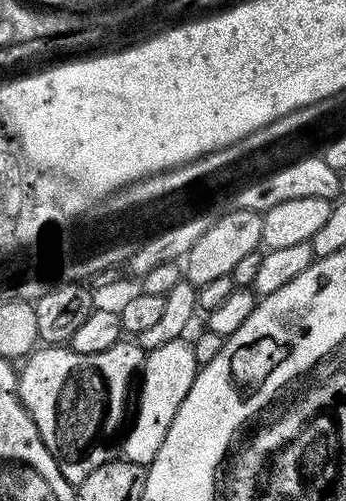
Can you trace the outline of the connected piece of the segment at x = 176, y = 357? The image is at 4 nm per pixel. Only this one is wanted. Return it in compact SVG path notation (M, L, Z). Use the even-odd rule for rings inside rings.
M171 341L151 350L144 358L142 372L144 382L140 385L140 406L136 409L136 422L133 423L132 430L124 437L122 457L130 463L147 467L158 455L166 439L166 431L170 431L170 423L174 423L174 415L178 415L178 407L182 407L182 399L186 399L196 378L198 366L194 359L192 341Z

